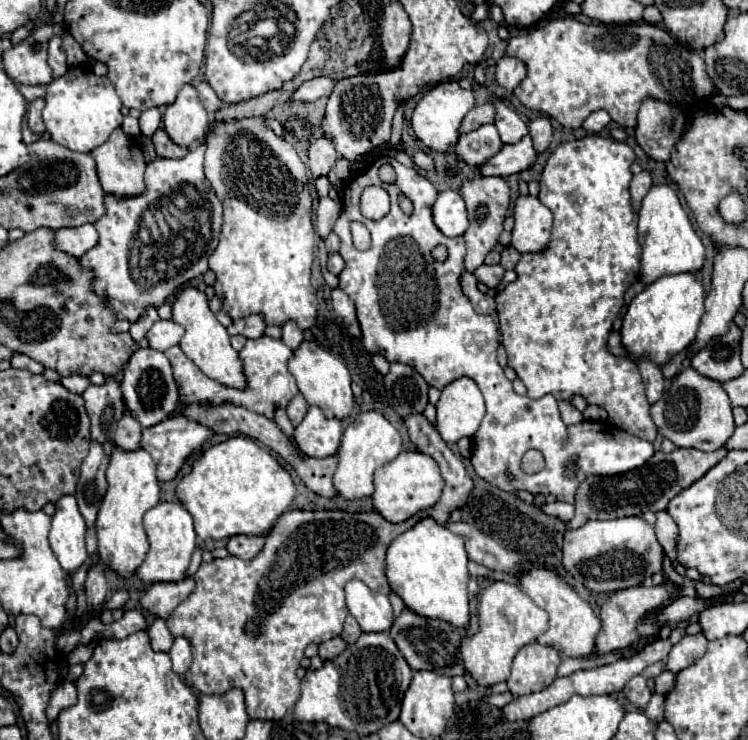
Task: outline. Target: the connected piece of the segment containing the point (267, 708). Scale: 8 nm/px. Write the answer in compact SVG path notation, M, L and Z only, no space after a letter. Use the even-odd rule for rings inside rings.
M423 412L409 414L405 418L405 426L409 430L409 436L413 444L435 458L435 462L441 468L441 476L445 480L443 496L437 502L437 506L429 510L421 510L413 518L391 524L387 522L379 512L363 512L363 514L351 514L341 510L323 510L323 512L303 512L303 510L289 510L281 514L273 526L273 530L265 536L263 550L251 558L241 560L237 556L227 558L215 558L213 562L203 562L199 570L195 572L195 590L185 598L175 612L167 618L167 628L173 634L173 638L187 638L191 642L193 650L193 664L183 676L185 682L195 688L201 694L223 694L231 688L241 688L247 694L247 714L249 718L257 720L281 720L287 710L291 710L299 698L299 678L297 668L303 658L303 652L307 644L325 642L333 636L341 634L347 608L345 608L345 584L353 578L369 584L373 590L379 590L381 594L389 594L389 580L385 576L385 550L387 546L403 532L407 532L411 526L415 526L417 520L431 516L439 524L445 524L449 514L463 506L467 502L467 496L473 488L473 480L467 476L465 466L461 458L441 440L435 426L425 418ZM295 532L295 544L289 544L291 536ZM279 556L293 556L283 560L283 564L291 566L293 570L279 566Z

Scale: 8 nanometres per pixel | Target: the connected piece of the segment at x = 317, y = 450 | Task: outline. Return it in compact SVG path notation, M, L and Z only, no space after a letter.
M311 406L303 422L295 428L295 442L307 456L327 458L337 454L341 434L343 428L339 420L329 420L319 408Z

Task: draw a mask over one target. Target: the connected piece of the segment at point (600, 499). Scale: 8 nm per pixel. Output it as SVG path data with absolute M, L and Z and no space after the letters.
M675 448L671 454L655 452L649 462L641 468L635 468L627 474L619 476L589 476L577 490L575 502L575 518L567 522L567 528L579 528L587 520L613 520L623 516L641 516L643 512L651 510L665 510L667 502L683 488L691 486L699 480L707 470L711 470L717 462L727 456L727 448L719 448L713 452L701 452L695 448Z

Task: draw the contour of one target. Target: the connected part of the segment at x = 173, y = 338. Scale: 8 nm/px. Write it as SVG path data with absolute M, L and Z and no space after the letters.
M159 320L147 332L149 346L159 352L165 352L171 346L177 346L181 338L183 338L183 326L175 324L173 320Z

